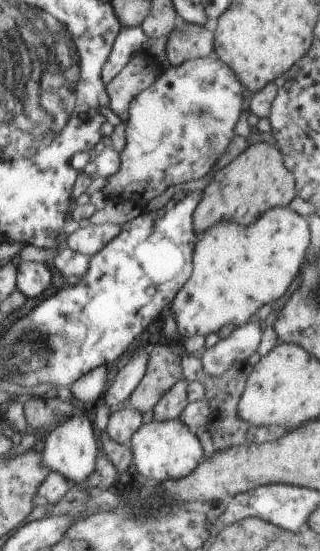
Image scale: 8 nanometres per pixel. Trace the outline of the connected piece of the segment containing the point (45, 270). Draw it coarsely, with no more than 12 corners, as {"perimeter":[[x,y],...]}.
{"perimeter":[[19,261],[16,290],[41,296],[53,276],[48,264]]}

